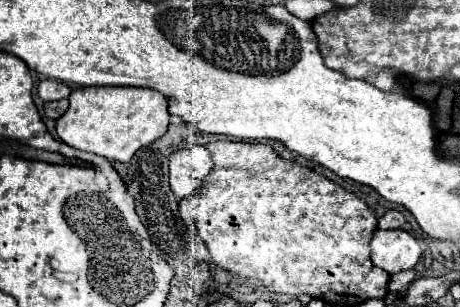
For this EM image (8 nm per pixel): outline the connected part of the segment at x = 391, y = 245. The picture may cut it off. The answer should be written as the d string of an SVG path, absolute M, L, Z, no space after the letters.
M377 230L371 242L371 260L389 274L397 274L415 268L421 260L421 248L407 230Z

